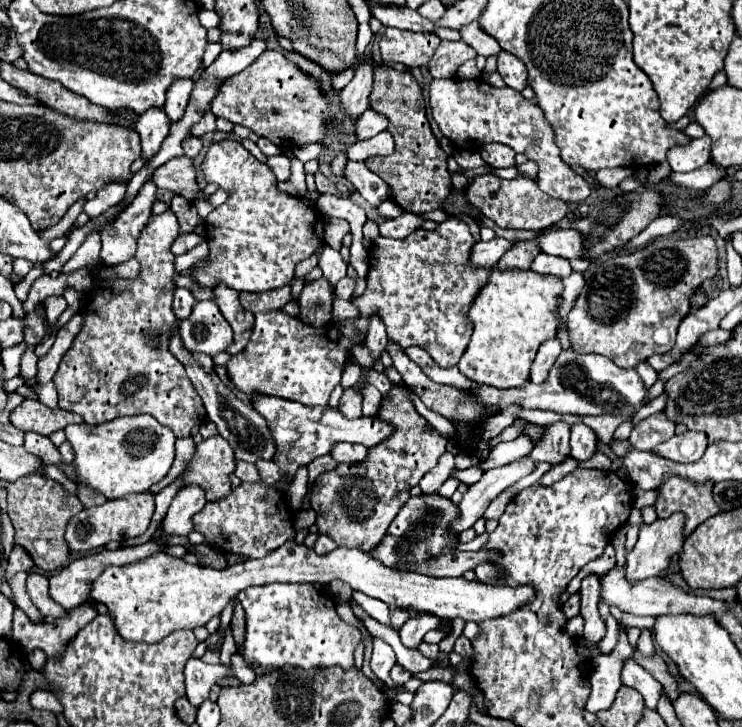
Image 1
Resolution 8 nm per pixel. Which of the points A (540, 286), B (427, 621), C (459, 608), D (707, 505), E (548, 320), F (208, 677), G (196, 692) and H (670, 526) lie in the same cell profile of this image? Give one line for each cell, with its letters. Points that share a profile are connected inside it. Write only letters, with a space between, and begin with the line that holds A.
A E
B
C
D
F G
H

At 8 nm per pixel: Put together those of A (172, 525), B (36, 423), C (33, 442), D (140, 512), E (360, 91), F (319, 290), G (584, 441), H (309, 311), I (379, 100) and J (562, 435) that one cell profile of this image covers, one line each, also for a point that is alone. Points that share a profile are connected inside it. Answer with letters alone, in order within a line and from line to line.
A
B
C
D
E
F H
G
I
J

